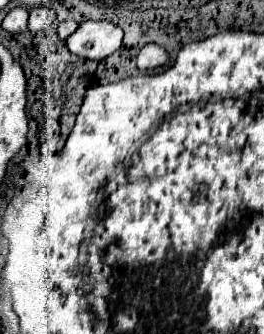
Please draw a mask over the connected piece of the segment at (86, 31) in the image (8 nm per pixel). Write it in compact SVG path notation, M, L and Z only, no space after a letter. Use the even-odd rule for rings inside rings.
M83 21L79 29L67 37L67 49L85 59L105 59L121 49L123 31L109 21Z

